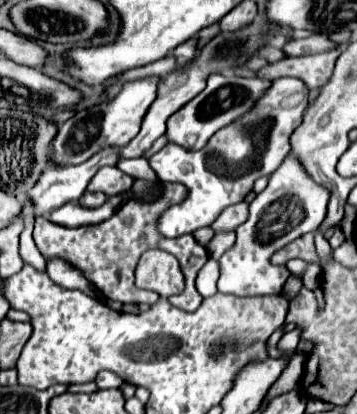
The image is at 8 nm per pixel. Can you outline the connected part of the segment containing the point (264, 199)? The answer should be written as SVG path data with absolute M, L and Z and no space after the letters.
M287 156L283 164L269 176L269 184L259 192L249 204L249 218L243 222L235 234L237 242L229 248L221 260L221 292L235 296L261 296L261 294L281 294L283 284L291 272L283 266L273 266L271 256L293 242L295 238L315 232L327 214L329 192L319 188L293 156Z

